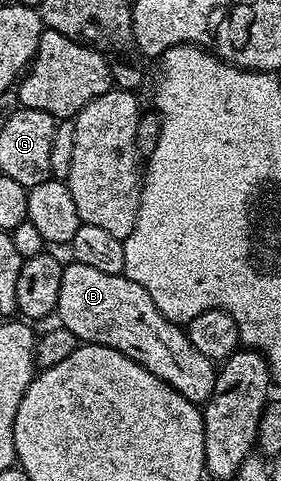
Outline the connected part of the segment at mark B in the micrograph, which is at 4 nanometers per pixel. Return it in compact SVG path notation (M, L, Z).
M70 261L63 272L63 284L59 284L55 314L56 317L61 317L60 325L74 333L78 343L106 346L123 352L123 356L135 360L135 364L147 368L147 372L159 376L159 380L163 380L185 399L198 406L204 404L213 394L217 378L214 363L193 347L186 331L174 319L165 318L163 312L159 312L155 300L151 300L151 296L147 296L147 292L139 288L135 280L125 277L124 274L98 272L95 268L87 268L87 264Z

